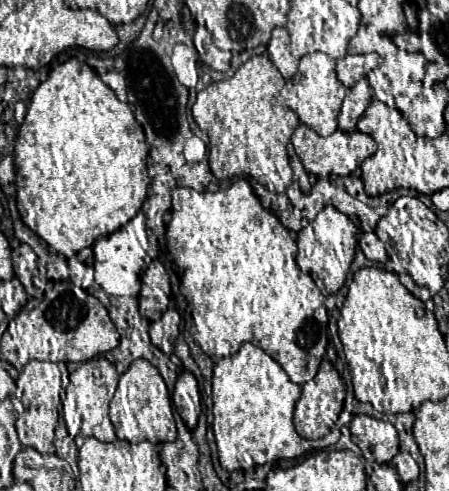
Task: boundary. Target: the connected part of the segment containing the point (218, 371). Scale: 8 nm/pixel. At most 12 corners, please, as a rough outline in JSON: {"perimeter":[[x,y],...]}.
{"perimeter":[[246,342],[214,366],[226,472],[292,460],[300,386]]}

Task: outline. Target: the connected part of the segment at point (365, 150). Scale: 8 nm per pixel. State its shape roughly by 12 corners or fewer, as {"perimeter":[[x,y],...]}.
{"perimeter":[[300,124],[294,150],[308,174],[348,176],[376,152],[358,130],[328,138]]}

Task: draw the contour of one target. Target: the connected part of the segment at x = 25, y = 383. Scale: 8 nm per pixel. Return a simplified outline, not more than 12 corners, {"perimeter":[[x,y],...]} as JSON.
{"perimeter":[[32,360],[16,380],[22,446],[54,452],[60,370]]}

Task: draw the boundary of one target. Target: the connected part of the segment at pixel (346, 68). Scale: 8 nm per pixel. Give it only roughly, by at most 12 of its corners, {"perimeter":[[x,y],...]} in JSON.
{"perimeter":[[378,54],[336,60],[338,80],[350,88],[380,64]]}

